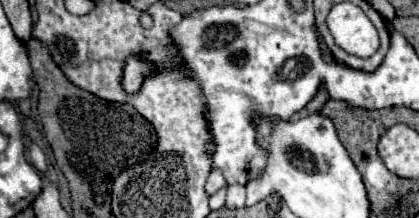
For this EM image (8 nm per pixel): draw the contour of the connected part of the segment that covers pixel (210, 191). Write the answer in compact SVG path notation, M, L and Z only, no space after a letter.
M213 170L211 174L209 174L209 178L207 178L207 184L205 184L205 192L207 192L207 196L213 196L217 190L221 190L225 186L225 178L223 178L223 174L219 172L219 170Z

